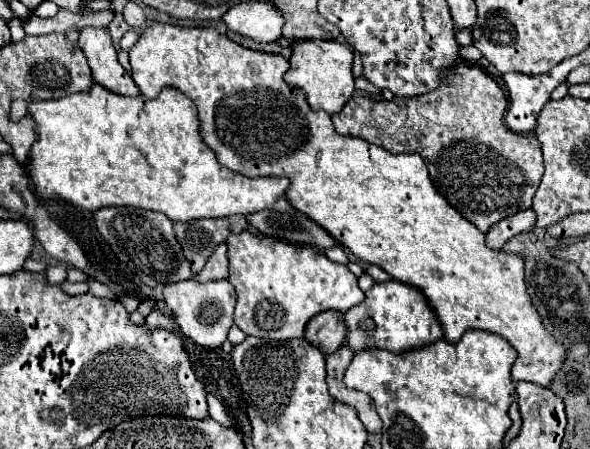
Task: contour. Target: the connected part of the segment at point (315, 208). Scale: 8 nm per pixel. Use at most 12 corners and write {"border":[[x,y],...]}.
{"border":[[153,21],[131,77],[355,257],[419,287],[513,381],[567,349],[525,259],[485,245],[419,155],[339,135],[279,53]]}

